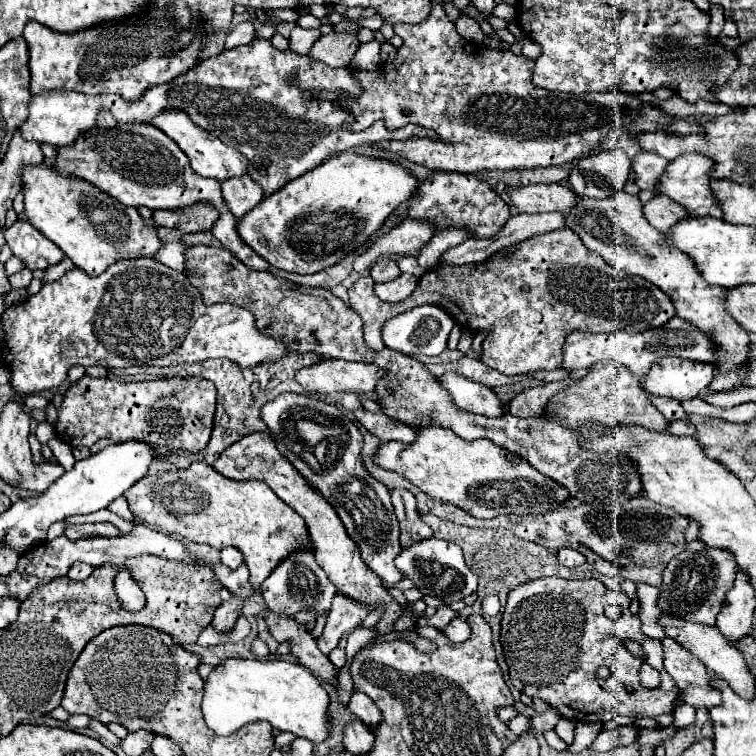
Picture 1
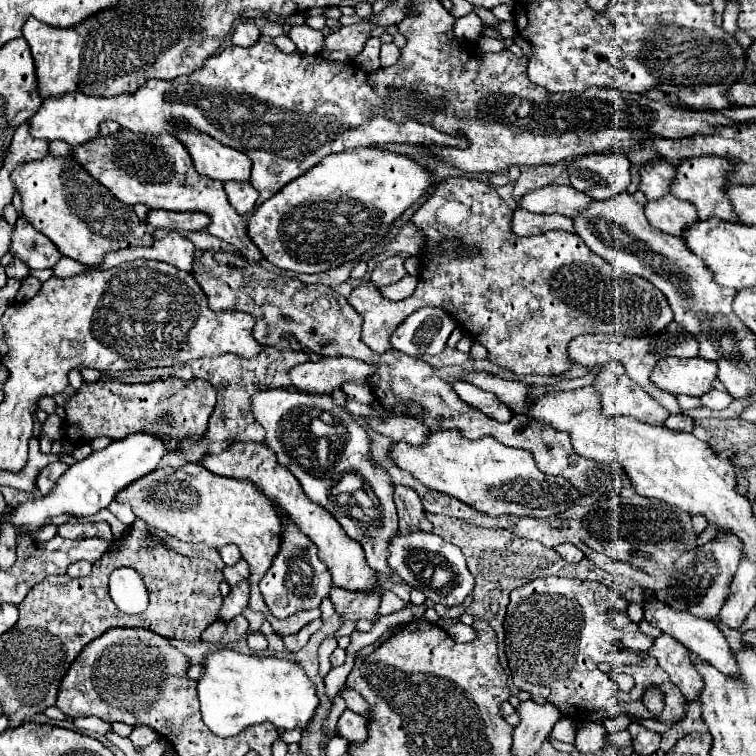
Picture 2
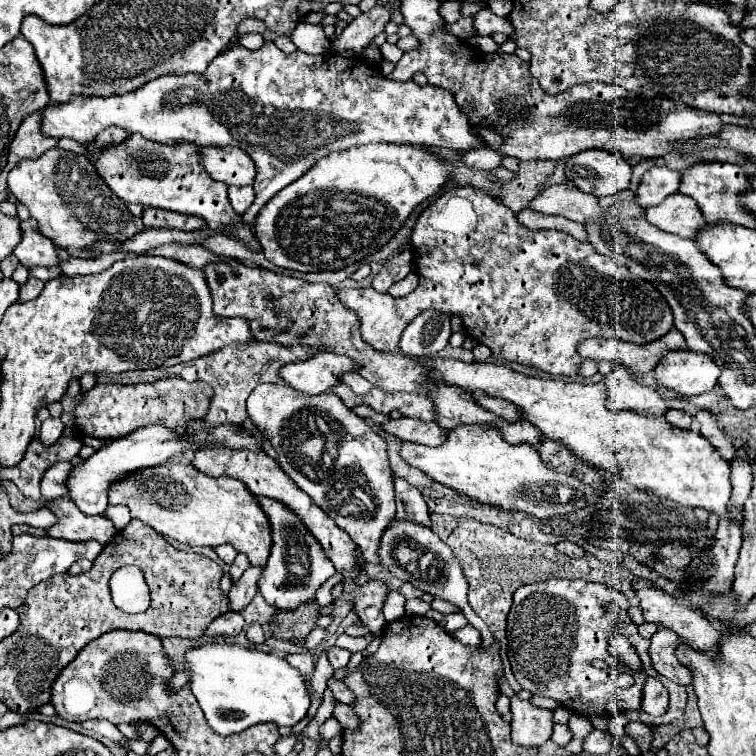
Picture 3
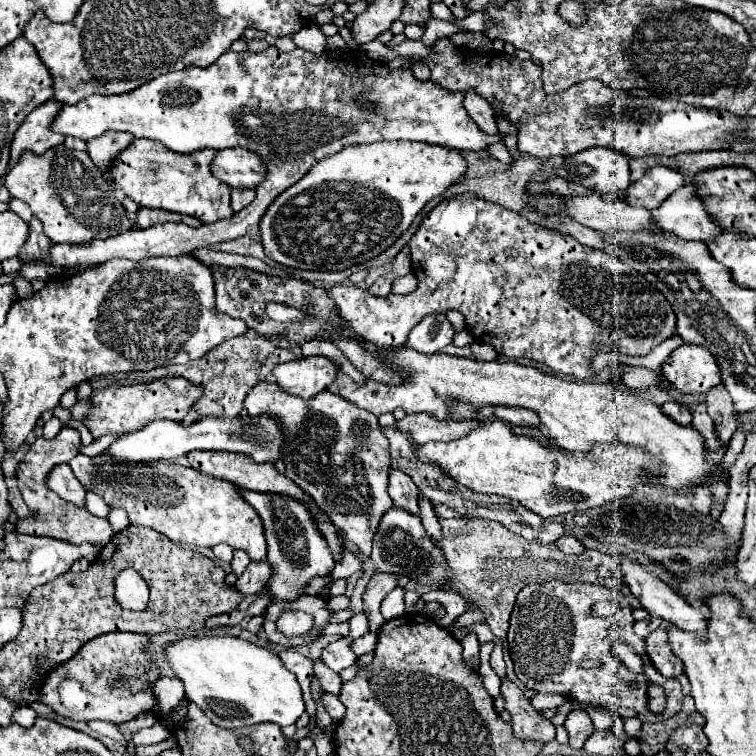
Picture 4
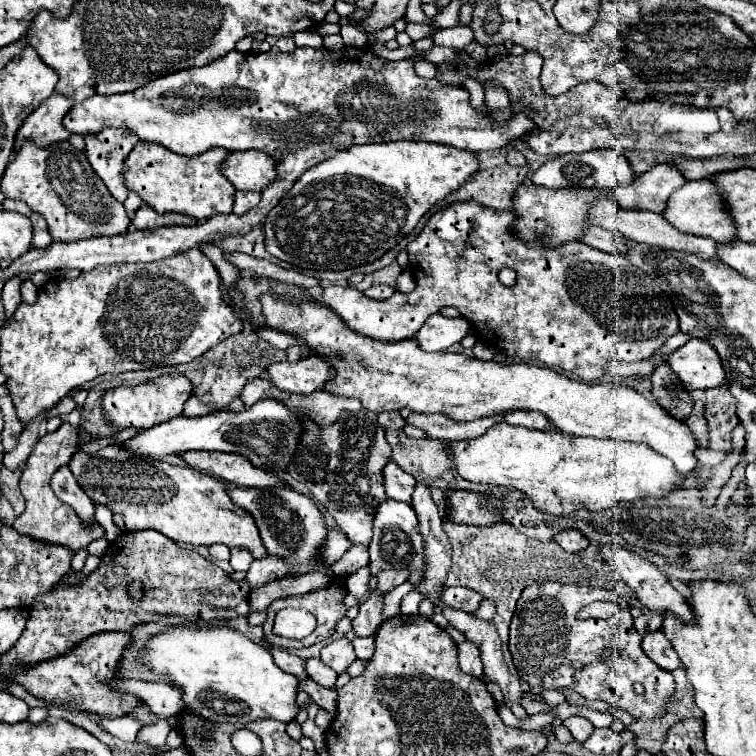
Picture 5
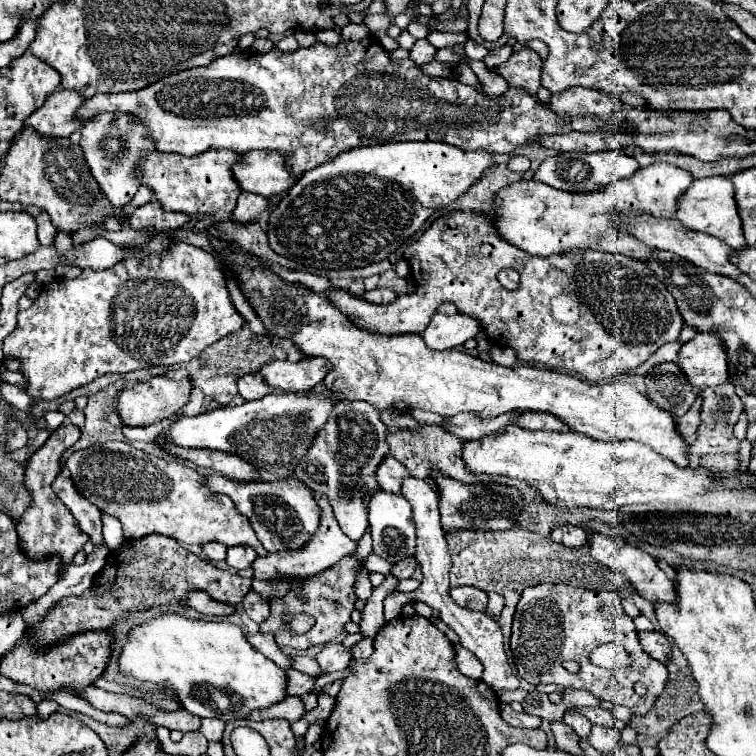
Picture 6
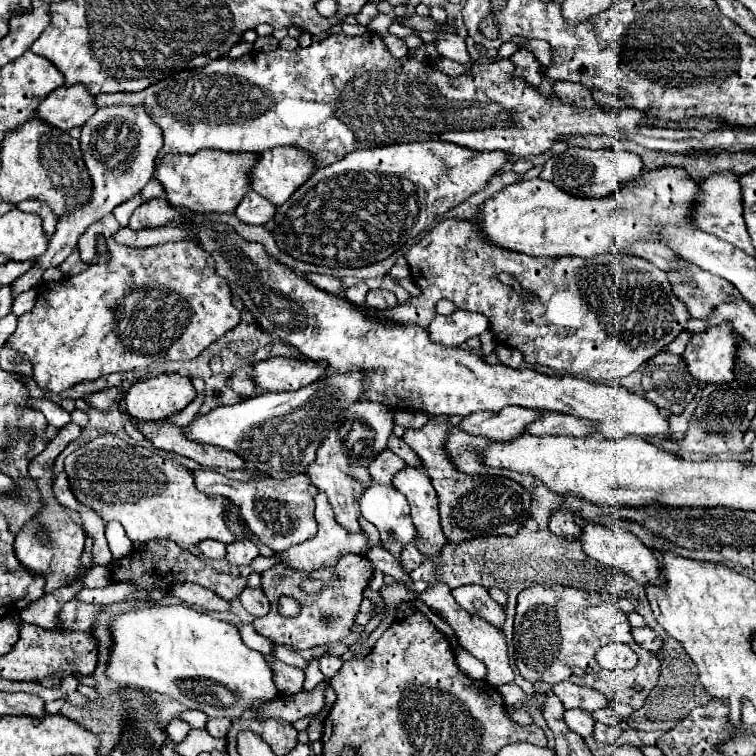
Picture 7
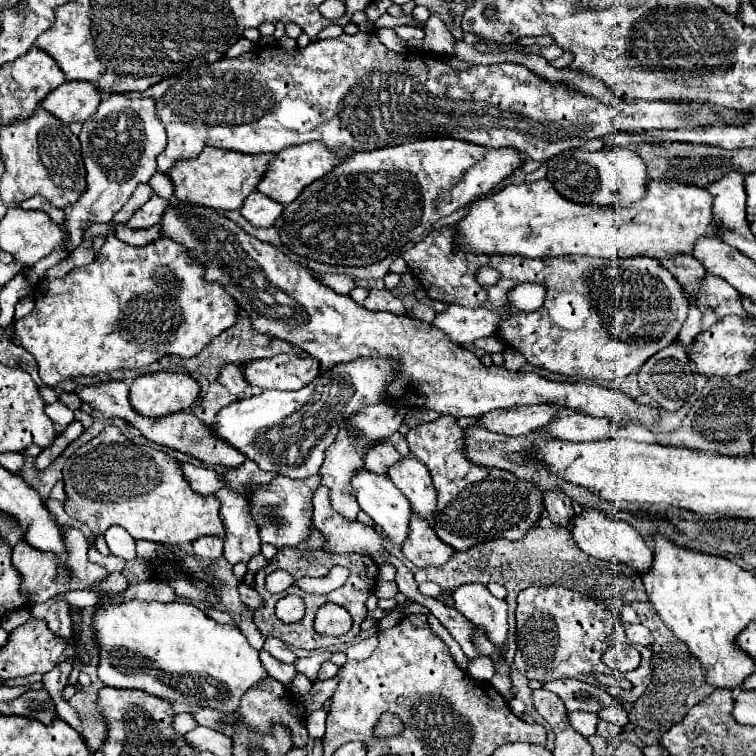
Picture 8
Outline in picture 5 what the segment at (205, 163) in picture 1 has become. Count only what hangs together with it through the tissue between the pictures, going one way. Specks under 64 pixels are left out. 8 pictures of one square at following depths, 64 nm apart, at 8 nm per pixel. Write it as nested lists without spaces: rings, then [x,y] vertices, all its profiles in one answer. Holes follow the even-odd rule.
[[[258,150],[230,152],[222,164],[222,172],[236,190],[262,192],[272,180],[276,180],[276,160]]]

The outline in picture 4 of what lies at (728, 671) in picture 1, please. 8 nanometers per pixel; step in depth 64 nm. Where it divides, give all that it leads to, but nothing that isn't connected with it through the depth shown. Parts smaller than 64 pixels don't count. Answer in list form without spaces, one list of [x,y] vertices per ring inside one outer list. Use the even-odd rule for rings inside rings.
[[[620,556],[620,568],[624,572],[624,582],[626,586],[630,588],[630,592],[640,600],[642,608],[650,614],[650,616],[656,616],[656,618],[662,618],[682,630],[688,630],[688,632],[696,632],[698,636],[706,636],[706,614],[700,606],[692,606],[688,604],[676,590],[672,590],[668,584],[664,584],[660,578],[656,578],[656,574],[648,572],[642,564],[638,562],[632,562],[628,560],[626,556]]]

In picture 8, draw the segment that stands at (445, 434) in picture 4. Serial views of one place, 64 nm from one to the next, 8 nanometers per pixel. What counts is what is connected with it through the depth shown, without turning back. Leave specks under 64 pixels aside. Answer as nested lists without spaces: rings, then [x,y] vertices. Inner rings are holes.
[[[528,404],[528,406],[514,406],[506,410],[492,410],[480,416],[480,424],[484,424],[492,432],[500,432],[506,436],[520,436],[530,434],[544,424],[552,422],[562,408],[556,404]]]

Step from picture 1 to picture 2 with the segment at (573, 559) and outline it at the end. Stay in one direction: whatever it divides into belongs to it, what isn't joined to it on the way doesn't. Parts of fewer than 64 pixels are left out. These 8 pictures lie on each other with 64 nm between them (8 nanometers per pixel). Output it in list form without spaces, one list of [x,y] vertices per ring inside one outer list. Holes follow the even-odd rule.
[[[560,544],[556,546],[556,552],[566,560],[566,562],[580,562],[584,558],[584,552],[578,550],[574,544]]]

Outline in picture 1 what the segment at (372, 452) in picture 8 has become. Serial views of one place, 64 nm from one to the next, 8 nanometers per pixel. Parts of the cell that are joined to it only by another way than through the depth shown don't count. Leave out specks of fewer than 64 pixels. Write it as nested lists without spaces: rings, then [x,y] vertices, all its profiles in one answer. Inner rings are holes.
[[[404,488],[392,490],[392,504],[400,522],[400,542],[408,546],[412,540],[418,542],[422,538],[432,536],[432,528],[420,520],[420,512],[416,506],[416,498],[412,492]]]

